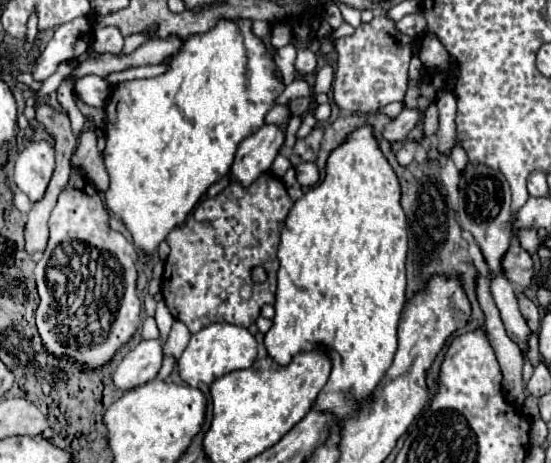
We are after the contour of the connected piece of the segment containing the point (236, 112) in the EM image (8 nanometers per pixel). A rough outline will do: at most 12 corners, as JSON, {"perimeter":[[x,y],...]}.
{"perimeter":[[250,20],[106,104],[106,208],[146,258],[284,90]]}

